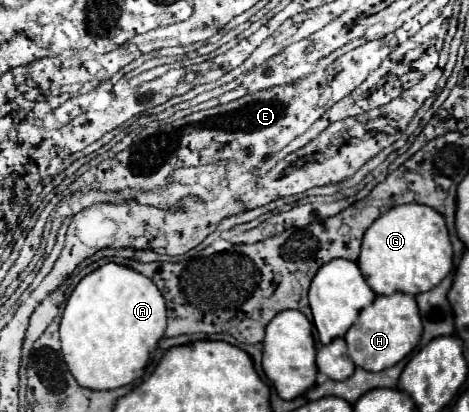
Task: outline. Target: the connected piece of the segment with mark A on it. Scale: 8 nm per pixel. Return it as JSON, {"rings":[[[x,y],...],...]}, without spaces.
{"rings":[[[105,264],[87,274],[73,290],[61,316],[61,350],[77,384],[93,390],[127,386],[145,374],[167,326],[165,298],[143,274]]]}

